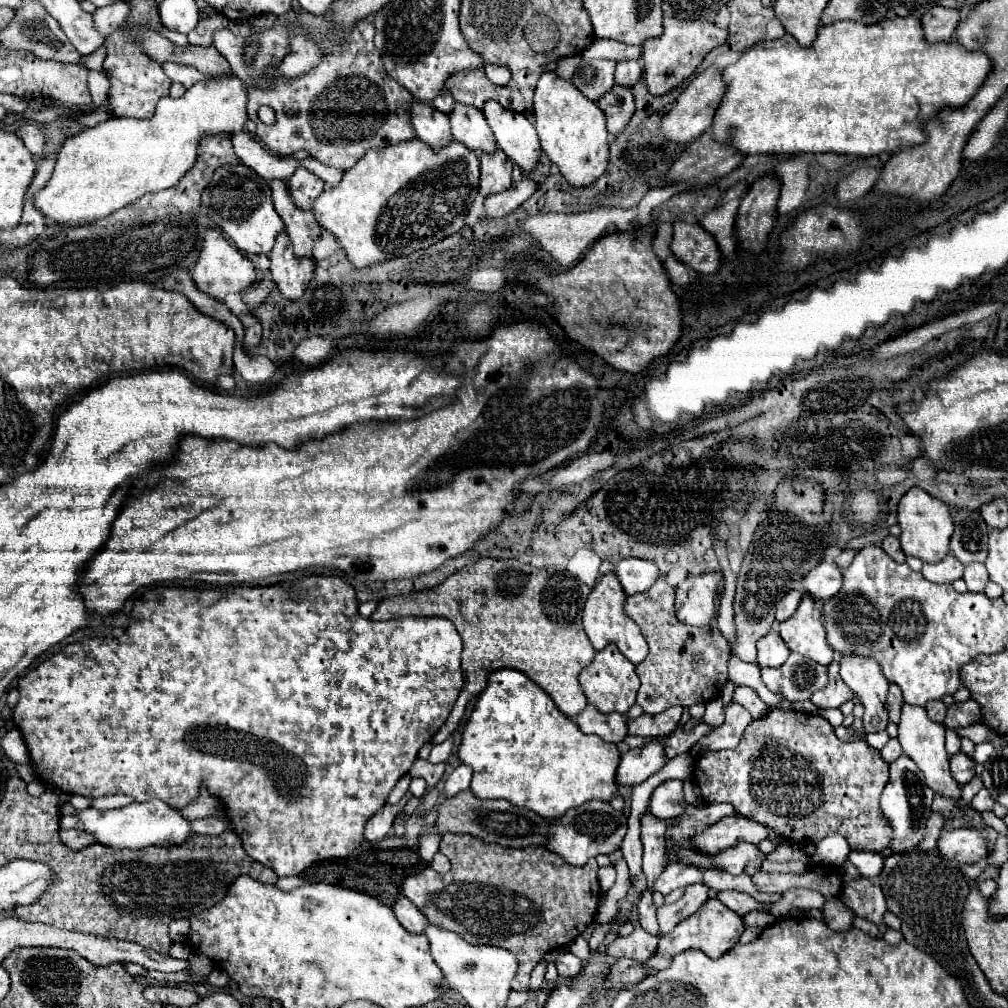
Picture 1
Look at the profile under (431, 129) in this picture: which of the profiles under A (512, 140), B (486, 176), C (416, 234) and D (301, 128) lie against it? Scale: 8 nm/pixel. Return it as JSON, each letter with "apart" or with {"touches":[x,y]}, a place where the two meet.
{"A":"apart","B":"apart","C":{"touches":[430,145]},"D":{"touches":[409,118]}}

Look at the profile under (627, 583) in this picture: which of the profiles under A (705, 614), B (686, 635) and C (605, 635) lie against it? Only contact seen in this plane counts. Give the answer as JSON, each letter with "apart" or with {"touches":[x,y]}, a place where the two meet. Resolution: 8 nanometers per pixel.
{"A":"apart","B":{"touches":[646,589]},"C":{"touches":[621,584]}}

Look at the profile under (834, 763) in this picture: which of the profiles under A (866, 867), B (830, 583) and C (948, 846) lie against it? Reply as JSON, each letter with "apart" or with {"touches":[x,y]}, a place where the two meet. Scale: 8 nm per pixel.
{"A":{"touches":[866,850]},"B":"apart","C":"apart"}

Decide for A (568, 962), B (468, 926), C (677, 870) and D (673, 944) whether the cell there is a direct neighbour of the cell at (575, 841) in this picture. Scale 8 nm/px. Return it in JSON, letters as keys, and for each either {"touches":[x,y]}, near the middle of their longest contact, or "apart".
{"A":"apart","B":{"touches":[565,860]},"C":"apart","D":"apart"}

